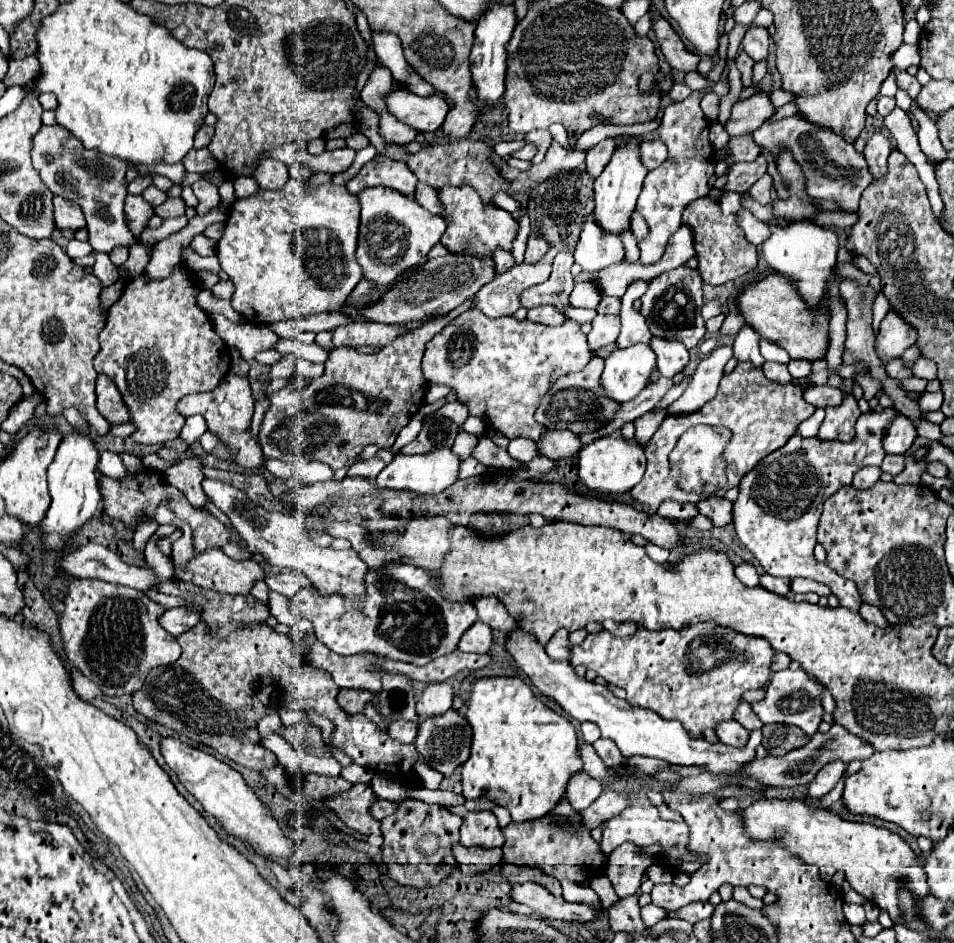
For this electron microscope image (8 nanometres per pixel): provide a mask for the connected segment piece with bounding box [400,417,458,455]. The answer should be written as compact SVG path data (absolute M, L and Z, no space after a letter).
M440 417L434 423L432 421L424 423L418 437L412 443L404 445L400 449L400 453L424 455L424 453L432 453L436 449L448 449L448 447L452 447L456 435L458 435L458 425L452 419Z

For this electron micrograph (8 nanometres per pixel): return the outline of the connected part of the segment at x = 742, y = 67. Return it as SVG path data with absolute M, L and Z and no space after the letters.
M740 51L738 57L736 57L736 67L738 67L738 71L742 73L742 85L748 87L748 85L752 83L752 67L754 67L752 57L748 57L748 53Z

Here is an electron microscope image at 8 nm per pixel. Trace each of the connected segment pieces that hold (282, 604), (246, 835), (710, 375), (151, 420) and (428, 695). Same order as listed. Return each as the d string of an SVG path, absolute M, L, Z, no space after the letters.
M271 590L269 599L270 613L278 619L278 623L284 623L284 625L288 625L288 627L294 627L294 625L296 625L296 619L292 619L292 615L288 613L288 599Z
M164 737L160 741L160 751L166 759L166 765L178 775L178 781L188 789L190 795L196 797L204 811L210 813L228 835L242 841L254 855L262 857L270 865L290 865L296 851L294 841L280 829L270 807L254 793L254 789L236 769L206 751L182 743L176 737Z
M716 347L706 359L700 361L696 375L692 377L692 383L682 393L680 399L676 399L672 405L668 405L666 413L670 415L686 415L698 411L704 403L714 399L718 391L718 383L722 379L724 365L732 359L732 347Z
M178 263L166 279L152 279L146 271L126 279L122 297L110 307L108 321L100 333L102 349L94 359L94 369L108 375L120 389L130 413L130 423L136 427L136 431L132 433L132 441L136 443L164 445L180 437L186 419L176 409L178 401L190 393L216 389L230 371L230 349L214 331L208 313L198 305L198 293L200 287L196 285L194 273L184 263Z
M432 683L416 697L416 713L420 719L436 717L452 707L454 691L450 683Z

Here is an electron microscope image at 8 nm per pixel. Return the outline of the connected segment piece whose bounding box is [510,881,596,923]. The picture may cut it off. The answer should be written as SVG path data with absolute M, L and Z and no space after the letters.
M532 881L512 885L510 891L512 901L528 905L538 917L542 919L564 919L564 921L592 921L596 917L596 911L588 905L578 905L578 903L568 903L562 897L554 897L548 889L542 885L536 885Z

